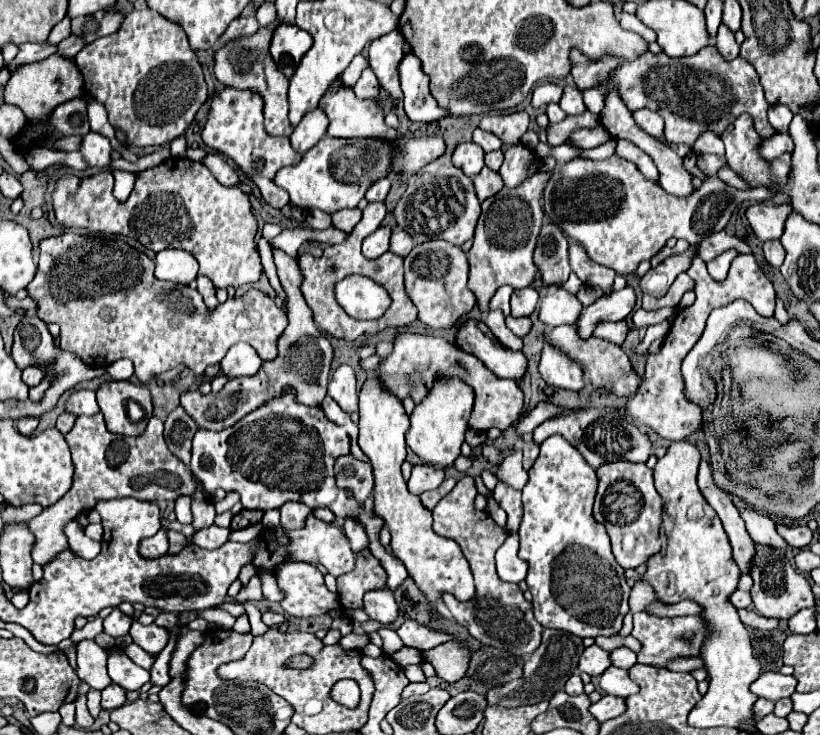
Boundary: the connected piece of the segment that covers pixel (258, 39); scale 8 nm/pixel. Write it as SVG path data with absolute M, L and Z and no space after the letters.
M274 20L272 24L260 28L252 36L244 36L238 40L230 40L228 44L220 46L220 50L214 52L214 74L218 82L230 88L238 90L250 90L256 92L264 100L264 126L272 136L290 136L292 124L288 120L288 78L276 68L272 56L270 56L270 40L274 30L280 26L280 20Z

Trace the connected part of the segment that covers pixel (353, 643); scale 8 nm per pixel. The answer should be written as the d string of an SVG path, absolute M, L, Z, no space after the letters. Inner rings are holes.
M348 634L348 636L342 636L340 640L340 646L342 648L356 648L356 650L362 650L366 644L370 642L370 636L368 634Z

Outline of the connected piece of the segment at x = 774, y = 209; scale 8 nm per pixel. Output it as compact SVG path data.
M756 202L746 210L746 218L756 234L758 240L776 240L784 232L784 222L792 212L790 204L770 204L770 202Z

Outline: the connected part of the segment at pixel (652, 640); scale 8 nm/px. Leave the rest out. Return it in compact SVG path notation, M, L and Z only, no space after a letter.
M638 612L634 614L634 630L632 636L642 644L638 652L638 662L666 668L670 660L676 658L688 658L688 656L700 656L702 644L710 636L710 628L702 616L678 616L678 618L660 618L650 612Z

